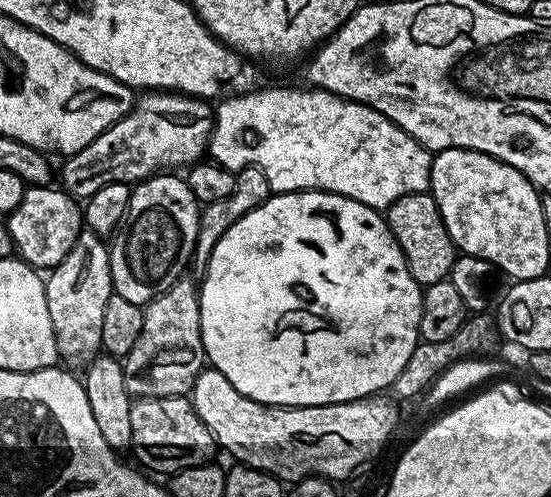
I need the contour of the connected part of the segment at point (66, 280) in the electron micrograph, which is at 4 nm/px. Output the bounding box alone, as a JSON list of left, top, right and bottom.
[45,230,115,361]

